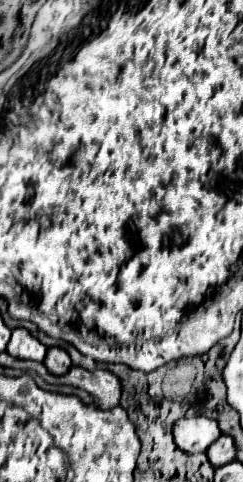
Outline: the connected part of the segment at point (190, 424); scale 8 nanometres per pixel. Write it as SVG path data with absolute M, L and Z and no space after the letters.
M194 416L194 418L180 418L172 426L172 436L174 444L186 452L186 454L196 454L196 452L206 452L206 448L220 438L218 424L206 416Z

